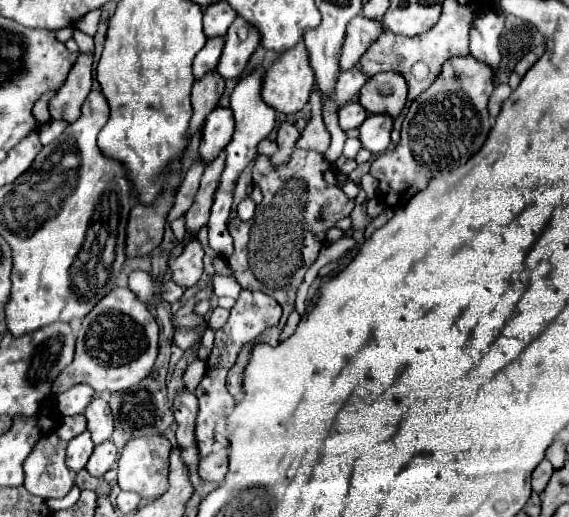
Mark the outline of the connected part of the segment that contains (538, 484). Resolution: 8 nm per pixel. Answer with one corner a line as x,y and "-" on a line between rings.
543,460
543,462
535,468
535,472
533,472
533,480
531,480
533,490
535,490
535,492
541,492
541,490
547,486
551,474
553,474
551,462
549,462
549,460

